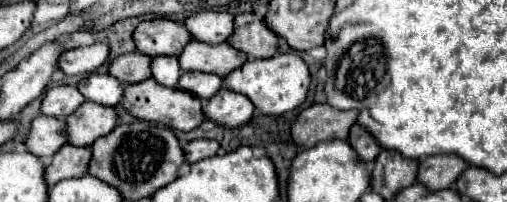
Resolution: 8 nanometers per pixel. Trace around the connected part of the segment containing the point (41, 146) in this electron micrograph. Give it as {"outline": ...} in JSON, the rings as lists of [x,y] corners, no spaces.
{"outline":[[[39,116],[33,120],[25,144],[31,154],[39,156],[41,160],[51,160],[51,156],[67,142],[65,134],[65,120]]]}

